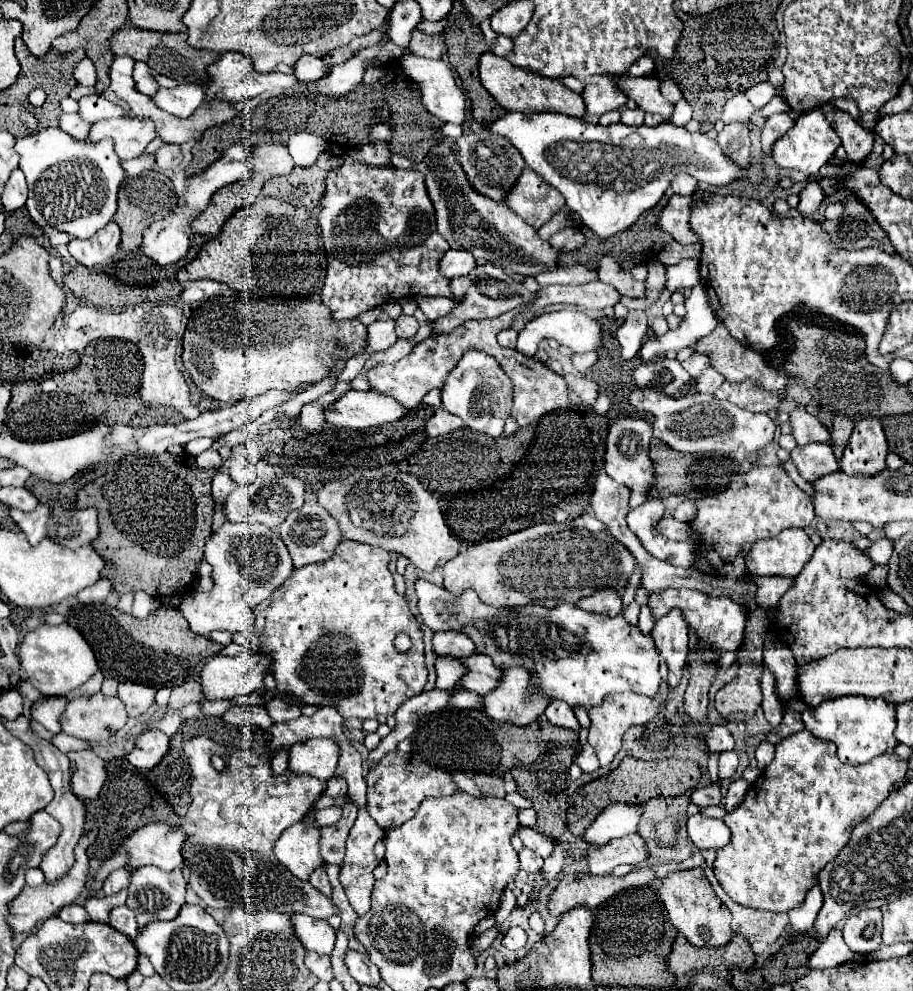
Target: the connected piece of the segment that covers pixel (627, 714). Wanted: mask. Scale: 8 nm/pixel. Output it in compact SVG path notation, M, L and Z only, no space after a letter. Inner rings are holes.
M661 687L657 697L643 697L643 695L631 695L631 693L619 693L619 695L609 695L603 699L603 703L595 709L589 711L589 719L591 719L591 727L589 727L589 745L597 751L597 759L599 763L605 767L613 761L613 757L617 755L617 751L621 749L623 743L623 735L629 727L633 725L647 725L649 721L653 721L653 717L657 717L665 705L667 705L667 689L669 687Z

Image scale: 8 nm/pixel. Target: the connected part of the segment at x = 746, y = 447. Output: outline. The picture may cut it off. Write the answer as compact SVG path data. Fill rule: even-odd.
M665 371L658 377L655 385L633 391L629 397L630 405L637 411L645 411L653 417L653 437L665 441L671 449L681 453L759 453L775 437L775 421L767 413L749 413L725 401L717 401L715 395L685 395L669 397L662 387L672 380Z

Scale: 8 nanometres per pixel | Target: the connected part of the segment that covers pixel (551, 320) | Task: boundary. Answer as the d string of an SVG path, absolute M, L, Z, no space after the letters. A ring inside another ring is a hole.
M565 309L565 311L545 313L545 315L535 317L531 323L527 323L527 327L519 333L517 351L523 353L523 355L533 357L537 353L537 349L539 349L537 345L539 345L541 339L555 339L559 345L569 347L573 353L587 353L587 351L599 351L603 347L603 329L595 319L587 317L581 311Z

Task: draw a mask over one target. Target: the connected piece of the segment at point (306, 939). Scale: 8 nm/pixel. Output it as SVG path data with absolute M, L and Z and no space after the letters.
M301 913L291 915L291 925L295 937L307 951L315 951L321 955L331 955L335 945L335 931L323 919L313 919Z

